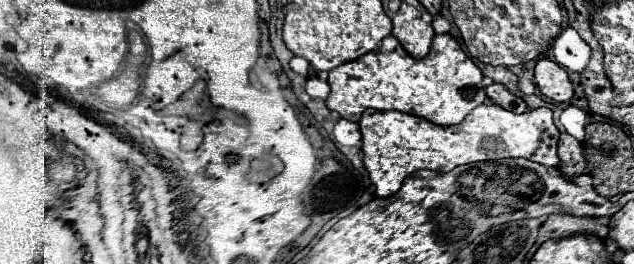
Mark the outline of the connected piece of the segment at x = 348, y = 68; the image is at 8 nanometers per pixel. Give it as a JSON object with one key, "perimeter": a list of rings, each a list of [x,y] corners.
{"perimeter":[[[389,35],[381,45],[355,59],[353,63],[343,63],[329,73],[331,93],[327,97],[327,107],[337,111],[343,119],[359,121],[365,109],[377,111],[401,111],[423,117],[435,125],[457,125],[467,113],[485,101],[483,73],[475,61],[461,49],[455,37],[435,35],[431,51],[423,59],[413,59],[403,51],[399,41]]]}

